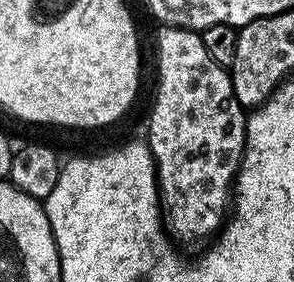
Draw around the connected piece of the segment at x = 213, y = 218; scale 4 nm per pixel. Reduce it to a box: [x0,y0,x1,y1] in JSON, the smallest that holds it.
[148,25,246,241]

